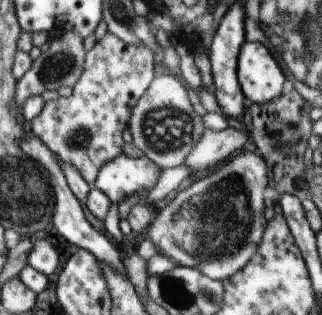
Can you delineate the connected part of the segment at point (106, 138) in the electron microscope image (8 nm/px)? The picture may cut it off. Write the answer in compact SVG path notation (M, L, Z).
M107 32L105 37L102 37L90 51L86 52L84 70L73 87L72 95L70 97L60 96L56 100L45 102L40 115L30 122L32 132L60 158L60 161L76 167L78 173L92 187L98 172L124 153L126 143L122 139L123 132L130 128L131 116L136 105L139 104L157 75L154 70L155 66L154 53L148 47L144 47L144 43L130 45Z

